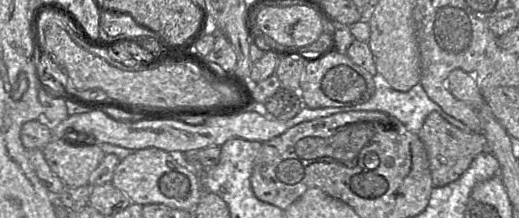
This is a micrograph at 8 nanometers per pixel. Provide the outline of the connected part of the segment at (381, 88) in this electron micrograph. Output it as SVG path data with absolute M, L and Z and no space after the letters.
M379 83L369 101L357 106L343 108L352 109L352 111L379 111L386 113L399 120L409 131L415 134L419 133L426 117L432 112L438 113L443 119L462 131L471 131L465 124L445 113L436 103L434 103L427 96L421 83L416 84L408 92L400 92L386 84Z

